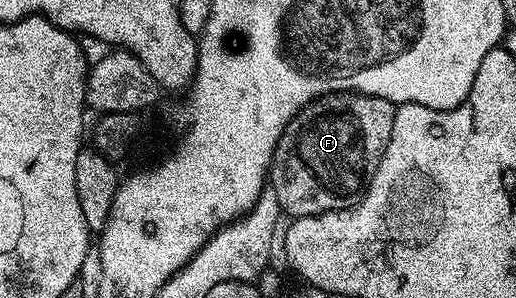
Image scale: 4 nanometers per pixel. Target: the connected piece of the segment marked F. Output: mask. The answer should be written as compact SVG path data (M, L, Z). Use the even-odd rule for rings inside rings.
M329 92L299 110L277 140L268 175L282 213L296 218L354 208L379 170L396 113L387 98L362 92Z

